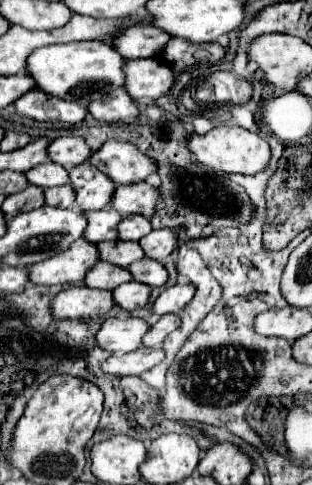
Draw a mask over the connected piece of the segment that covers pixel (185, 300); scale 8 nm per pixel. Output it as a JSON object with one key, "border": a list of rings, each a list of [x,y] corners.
{"border":[[[175,284],[171,288],[165,288],[163,294],[155,300],[153,312],[159,316],[181,312],[181,310],[185,310],[185,306],[191,302],[193,296],[195,296],[193,284]]]}

